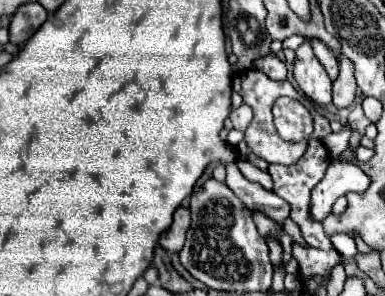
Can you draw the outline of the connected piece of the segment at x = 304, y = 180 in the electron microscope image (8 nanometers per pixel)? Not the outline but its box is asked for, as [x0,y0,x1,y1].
[267,138,333,250]

